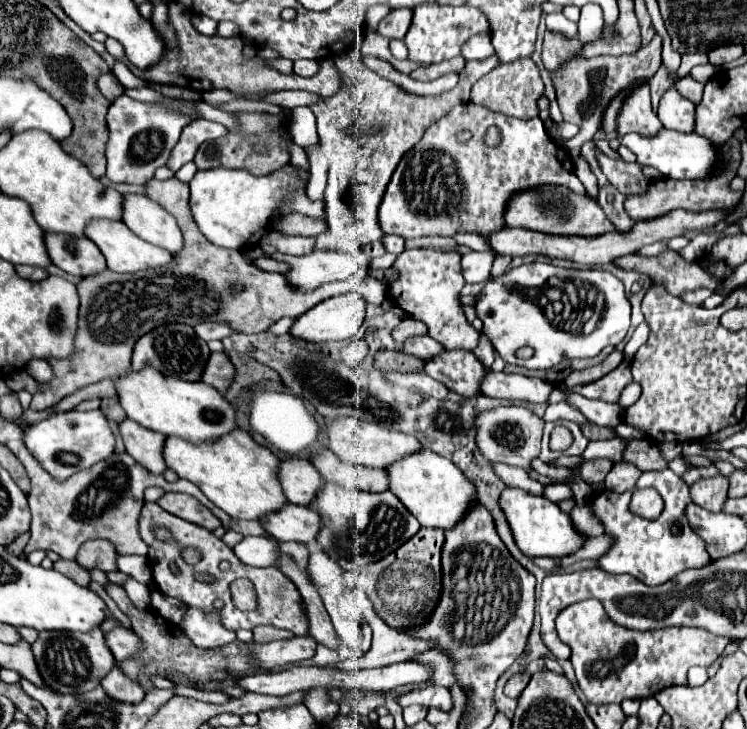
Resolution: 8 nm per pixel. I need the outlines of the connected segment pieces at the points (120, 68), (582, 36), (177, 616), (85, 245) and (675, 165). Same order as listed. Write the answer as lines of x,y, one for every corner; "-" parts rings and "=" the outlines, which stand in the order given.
117,61
117,63
115,63
113,73
115,73
115,75
117,75
117,79
123,83
123,87
125,87
125,89
145,87
145,85
147,85
147,81
143,81
143,79
139,79
139,77
135,77
135,75
127,69
127,65
123,65
121,61
=
587,3
581,7
581,19
579,19
579,41
593,43
603,35
603,11
595,3
=
153,591
151,593
151,607
161,615
165,617
167,621
171,623
179,623
181,621
181,615
185,615
187,607
185,603
173,599
173,597
167,597
167,595
161,595
159,591
=
45,233
45,245
49,247
49,257
53,259
53,263
65,273
89,277
107,269
105,257
101,255
99,247
87,237
75,239
71,235
=
661,129
659,135
655,135
653,139
645,139
637,133
629,133
621,139
621,143
637,155
639,163
653,165
665,177
671,177
671,179
703,179
703,181
711,179
717,175
719,163
723,161
721,159
723,151
715,143
711,143
709,139
697,133
677,133
677,131

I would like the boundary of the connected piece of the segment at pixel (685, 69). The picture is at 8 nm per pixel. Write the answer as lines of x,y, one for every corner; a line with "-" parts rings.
685,53
685,55
681,55
681,67
679,67
677,75
685,77
685,75
689,75
691,67
705,65
705,63
709,63
709,59
707,59
705,53

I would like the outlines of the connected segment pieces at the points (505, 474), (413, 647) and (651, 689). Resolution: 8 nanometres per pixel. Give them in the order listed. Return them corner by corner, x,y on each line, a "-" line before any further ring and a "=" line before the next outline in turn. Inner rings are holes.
493,463
495,465
495,473
509,485
509,487
519,487
519,489
525,489
529,493
537,493
541,495
547,485
545,483
539,483
535,479
531,479
525,471
517,469
517,467
509,467
509,465
501,465
501,463
=
371,603
361,609
361,615
369,623
372,630
372,643
369,653
363,653
357,659
341,661
335,667
345,671
359,671
359,669
371,669
371,667
385,667
391,663
411,661
413,657
437,649
437,643
433,639
419,639
413,635
405,635
397,629
391,629
385,621
381,621
=
579,601
557,617
557,633
571,647
571,663
579,689
589,703
607,705
625,699
653,697
665,687
685,685
689,667
709,667
729,643
727,637
693,627
633,631
609,619
601,601

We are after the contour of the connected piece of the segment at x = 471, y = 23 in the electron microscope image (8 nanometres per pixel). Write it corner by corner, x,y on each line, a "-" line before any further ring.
425,3
413,9
413,23
405,35
405,45
409,49
409,61
419,61
421,65
433,65
445,59
459,57
467,39
479,33
481,35
491,33
491,23
481,9
469,7
469,5
445,7
437,3

